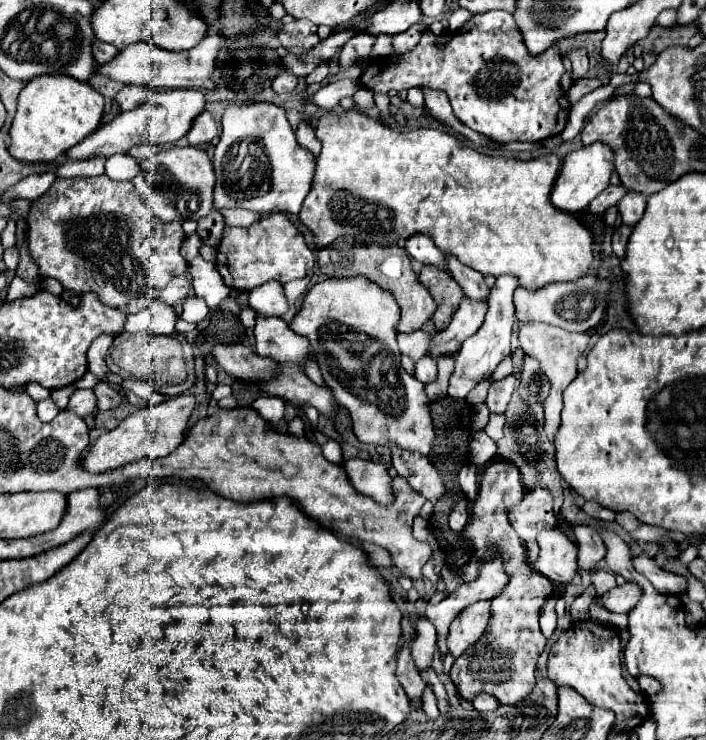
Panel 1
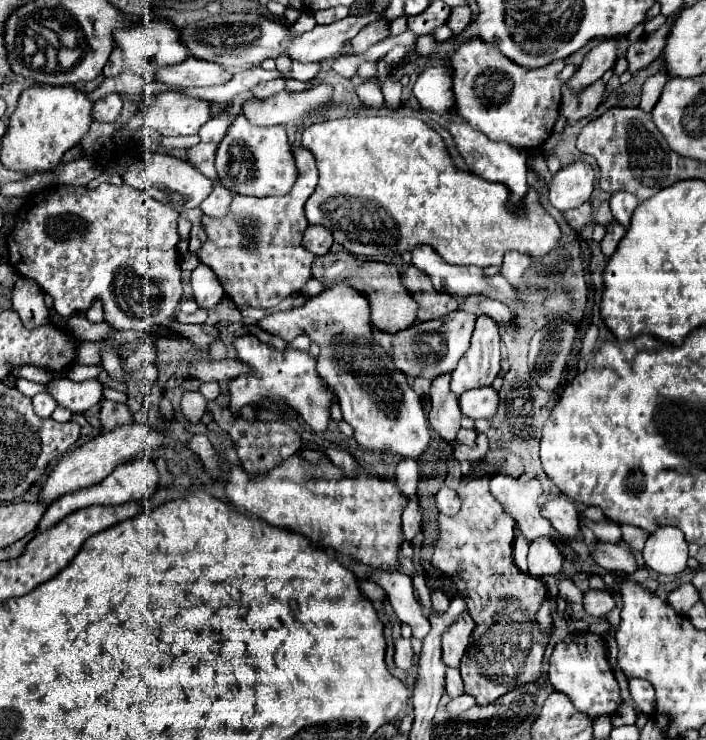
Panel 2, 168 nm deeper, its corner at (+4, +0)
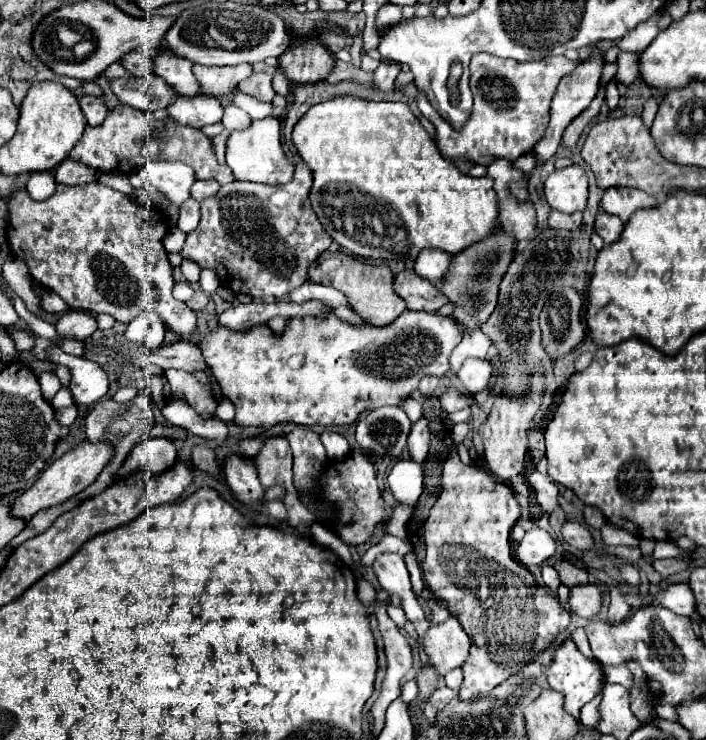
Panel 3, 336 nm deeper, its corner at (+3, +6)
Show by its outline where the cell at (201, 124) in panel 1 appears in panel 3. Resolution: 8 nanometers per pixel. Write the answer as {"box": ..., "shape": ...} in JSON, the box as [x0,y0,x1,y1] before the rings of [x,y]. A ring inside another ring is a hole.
{"box":[220,105,250,131],"shape":[[[228,105],[228,107],[224,107],[224,115],[222,115],[222,121],[220,121],[220,123],[224,125],[224,129],[234,131],[234,129],[244,129],[244,127],[248,127],[250,117],[248,117],[248,113],[242,111],[240,107]]]}

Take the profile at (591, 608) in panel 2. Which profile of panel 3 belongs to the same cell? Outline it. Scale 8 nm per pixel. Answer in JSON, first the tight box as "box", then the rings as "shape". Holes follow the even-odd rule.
{"box":[570,585,602,619],"shape":[[[582,585],[570,589],[570,609],[578,617],[592,619],[600,613],[602,609],[602,591],[598,585]]]}

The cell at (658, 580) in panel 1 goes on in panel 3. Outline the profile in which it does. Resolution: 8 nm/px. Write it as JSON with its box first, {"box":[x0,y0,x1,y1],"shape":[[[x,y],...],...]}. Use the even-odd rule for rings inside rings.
{"box":[562,521,596,551],"shape":[[[566,521],[564,527],[562,527],[562,531],[564,531],[564,541],[570,543],[572,547],[580,549],[580,551],[592,551],[596,547],[590,531],[584,525],[580,525],[580,523]]]}

